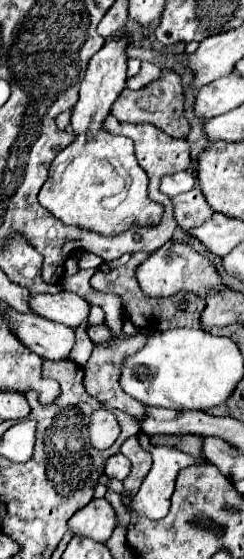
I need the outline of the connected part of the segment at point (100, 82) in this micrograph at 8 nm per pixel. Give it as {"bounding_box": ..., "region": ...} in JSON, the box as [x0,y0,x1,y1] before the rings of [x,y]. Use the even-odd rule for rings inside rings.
{"bounding_box":[39,39,163,235],"region":[[[127,39],[107,43],[107,49],[97,51],[79,89],[79,101],[73,107],[71,127],[75,139],[53,159],[49,179],[41,187],[39,203],[69,227],[97,231],[99,235],[119,235],[133,227],[155,227],[161,223],[163,207],[149,199],[149,179],[135,159],[133,141],[111,135],[103,129],[105,117],[127,81]]]}

